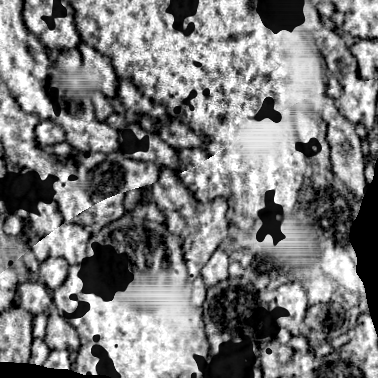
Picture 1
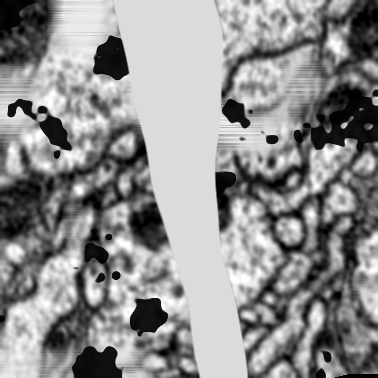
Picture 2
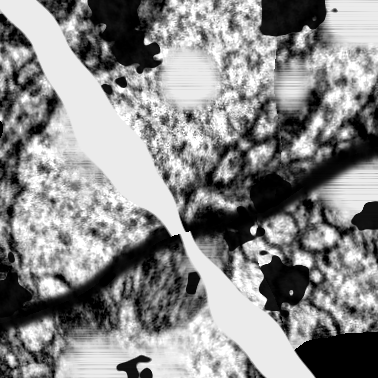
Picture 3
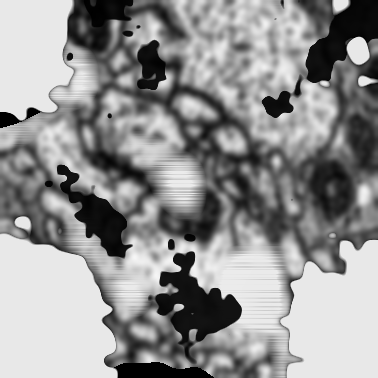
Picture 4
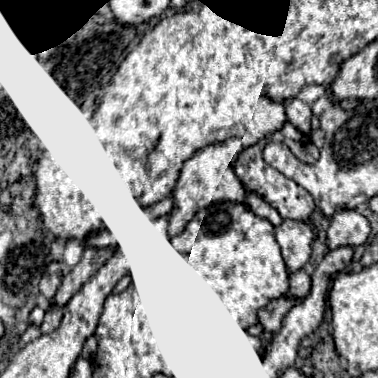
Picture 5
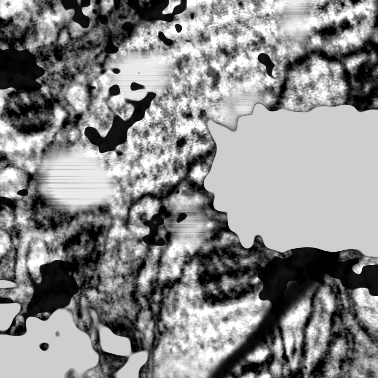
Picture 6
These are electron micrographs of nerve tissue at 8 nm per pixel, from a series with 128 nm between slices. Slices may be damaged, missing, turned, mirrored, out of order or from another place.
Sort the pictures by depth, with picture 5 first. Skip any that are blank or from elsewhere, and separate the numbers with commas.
5, 2, 4, 6, 1, 3

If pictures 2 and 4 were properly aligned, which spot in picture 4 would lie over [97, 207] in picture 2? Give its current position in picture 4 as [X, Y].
[244, 179]

